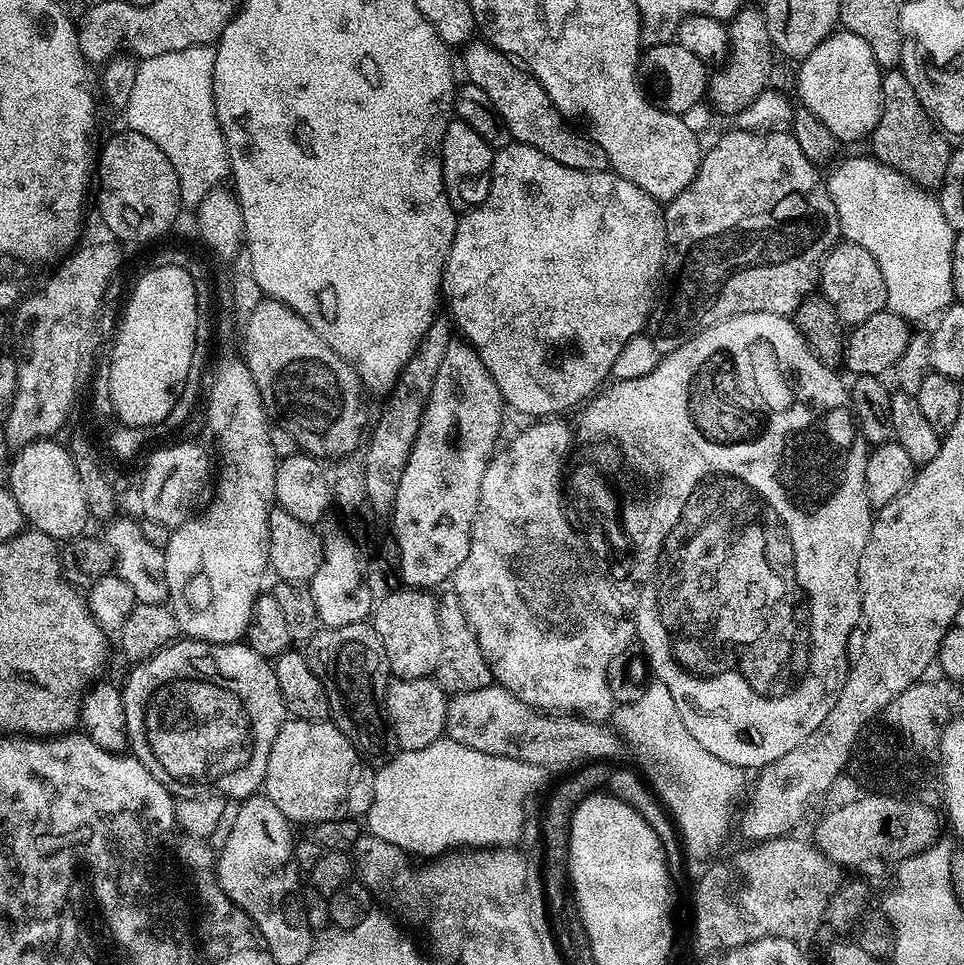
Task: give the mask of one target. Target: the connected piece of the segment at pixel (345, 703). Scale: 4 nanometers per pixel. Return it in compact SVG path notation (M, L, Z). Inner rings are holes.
M371 623L321 627L306 642L306 655L310 670L314 670L328 695L331 723L340 728L361 753L383 757L390 740L388 717L384 711L390 673L386 650L382 650L382 642Z

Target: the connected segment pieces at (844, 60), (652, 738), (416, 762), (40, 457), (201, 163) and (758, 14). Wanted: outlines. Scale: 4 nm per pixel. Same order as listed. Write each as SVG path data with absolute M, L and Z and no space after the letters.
M837 30L831 37L823 40L809 56L799 61L800 73L796 76L796 92L800 95L799 103L808 108L836 136L837 141L860 140L871 137L880 117L880 78L881 68L872 63L870 50L857 40L853 32Z
M659 682L649 683L631 704L619 705L614 712L615 720L615 731L622 734L627 743L629 740L638 751L664 763L664 772L672 784L665 786L662 804L678 829L683 851L696 860L711 861L728 836L732 799L740 792L741 769L710 754L710 750L686 730L686 722L682 722L674 698Z
M447 738L435 740L422 750L400 750L395 754L393 760L385 759L385 764L375 769L376 781L366 813L366 828L371 835L382 838L382 842L396 844L407 853L417 852L420 856L430 856L440 848L452 848L455 844L480 848L476 850L511 845L511 840L518 839L524 828L524 803L543 786L546 773L539 764L486 754Z
M52 438L35 440L19 449L8 465L6 486L14 494L14 502L18 502L25 521L35 531L57 542L71 542L85 535L84 527L90 524L90 517L73 453L56 442Z
M215 47L187 48L174 50L168 54L158 54L149 60L140 60L136 64L134 86L130 90L127 127L138 134L146 134L166 158L170 158L170 166L174 166L174 174L178 174L180 187L180 203L185 209L195 209L197 204L216 188L221 187L229 179L228 147L220 129L214 106L214 58Z
M751 6L741 8L737 16L732 17L727 30L730 41L730 51L726 56L728 65L717 76L715 73L711 77L706 96L713 109L721 108L724 112L738 114L769 87L768 75L772 72L774 49L772 41L768 39L763 11L756 9L755 12Z

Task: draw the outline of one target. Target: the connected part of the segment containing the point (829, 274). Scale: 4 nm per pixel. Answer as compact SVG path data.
M837 243L825 256L820 266L818 288L845 326L866 322L866 318L885 311L888 302L886 282L882 278L882 270L878 270L878 262L874 262L874 254L857 244Z

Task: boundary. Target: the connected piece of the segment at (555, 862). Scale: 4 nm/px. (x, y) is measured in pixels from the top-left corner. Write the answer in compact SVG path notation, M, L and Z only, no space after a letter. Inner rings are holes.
M605 761L588 762L581 765L577 774L557 786L549 796L546 810L542 818L542 840L544 842L544 870L542 880L544 892L552 909L558 912L565 909L564 902L568 899L568 854L569 854L569 824L572 821L573 810L593 792L607 787L614 772L613 765Z

